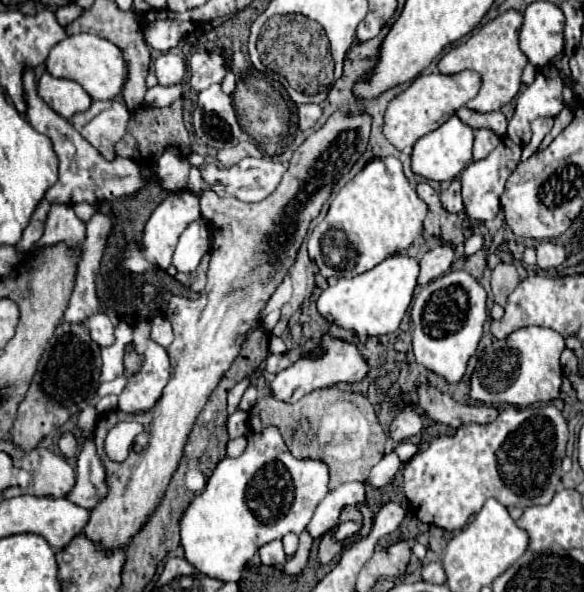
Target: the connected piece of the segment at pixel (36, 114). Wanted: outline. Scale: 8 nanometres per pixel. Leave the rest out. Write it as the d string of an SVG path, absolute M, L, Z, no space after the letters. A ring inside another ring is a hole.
M26 70L24 76L24 100L28 104L26 110L26 118L32 124L34 130L38 130L40 134L48 136L54 144L54 152L60 160L60 176L56 180L54 186L48 188L48 196L44 196L50 204L66 204L66 206L74 206L80 202L88 202L88 204L100 204L100 200L114 200L114 198L124 198L124 196L136 196L146 184L148 180L142 176L140 164L132 158L120 158L116 156L112 162L104 160L104 156L92 146L88 144L74 128L72 124L62 118L60 114L56 114L36 92L36 78L32 70Z

